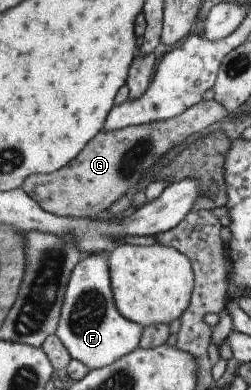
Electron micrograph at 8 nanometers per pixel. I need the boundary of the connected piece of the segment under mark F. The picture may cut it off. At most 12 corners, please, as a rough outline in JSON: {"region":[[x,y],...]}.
{"region":[[106,254],[70,271],[55,335],[89,369],[139,346]]}

